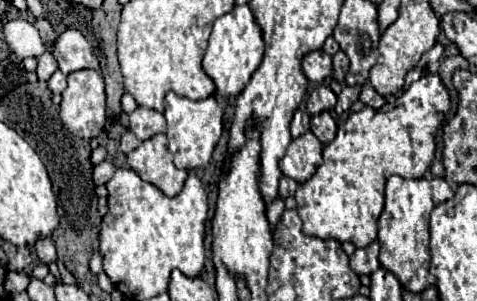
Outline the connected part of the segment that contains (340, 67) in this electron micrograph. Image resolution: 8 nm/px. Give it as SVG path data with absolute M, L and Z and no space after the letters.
M338 51L338 53L332 57L332 61L334 61L334 73L332 73L332 77L334 77L338 83L344 83L344 75L346 75L346 71L348 71L348 57L346 57L346 53L344 53L344 51Z

